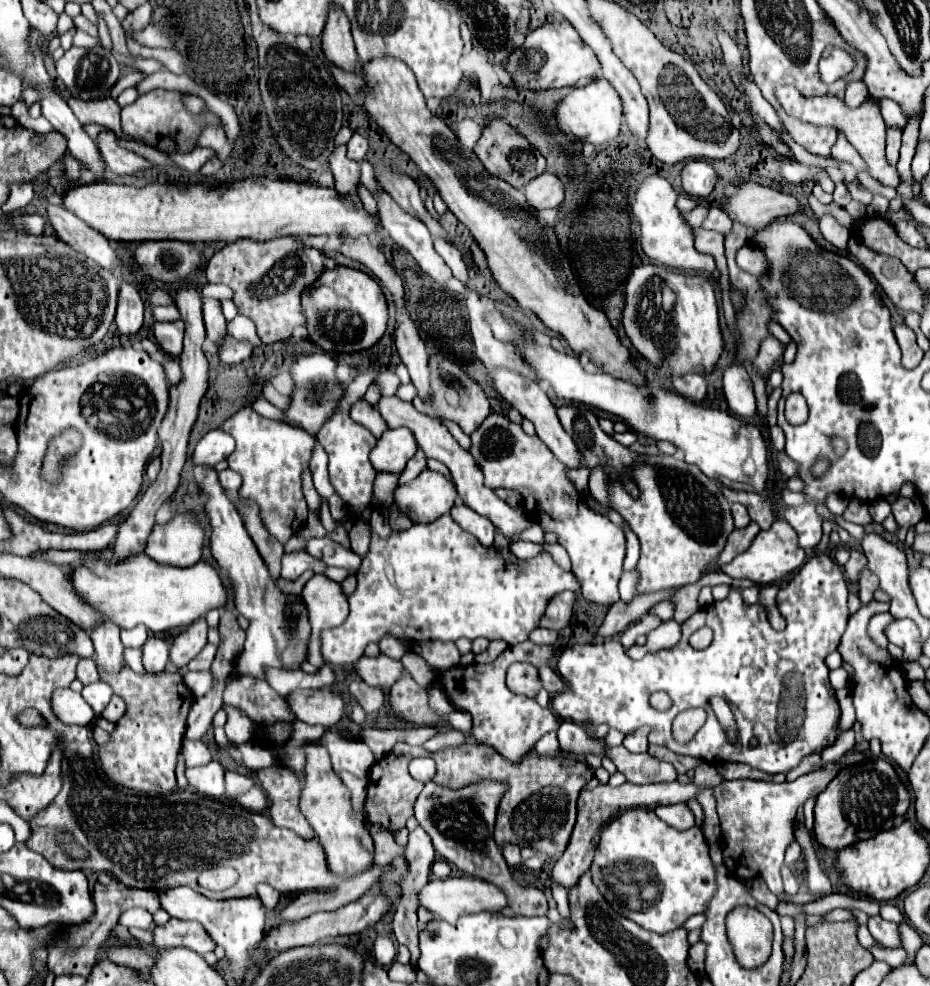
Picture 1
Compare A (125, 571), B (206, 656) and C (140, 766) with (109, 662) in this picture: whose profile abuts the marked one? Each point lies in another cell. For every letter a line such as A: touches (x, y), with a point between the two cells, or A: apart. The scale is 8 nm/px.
A: touches (113, 621)
B: apart
C: touches (114, 673)

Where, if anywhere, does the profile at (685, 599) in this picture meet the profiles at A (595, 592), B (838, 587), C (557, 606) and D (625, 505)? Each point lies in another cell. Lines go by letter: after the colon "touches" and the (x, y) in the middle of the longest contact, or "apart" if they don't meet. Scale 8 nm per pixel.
A: apart
B: touches (690, 615)
C: apart
D: touches (696, 581)

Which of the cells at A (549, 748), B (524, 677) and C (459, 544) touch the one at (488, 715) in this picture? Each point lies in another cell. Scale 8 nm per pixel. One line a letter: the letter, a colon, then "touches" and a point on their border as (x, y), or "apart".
A: touches (541, 737)
B: touches (507, 684)
C: touches (518, 643)

